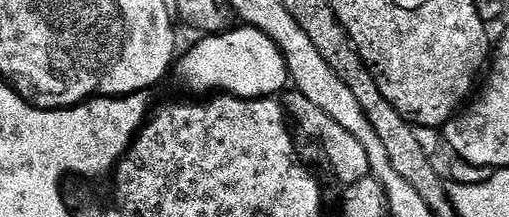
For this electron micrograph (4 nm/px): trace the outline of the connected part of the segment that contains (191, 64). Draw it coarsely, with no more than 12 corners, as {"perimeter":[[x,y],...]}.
{"perimeter":[[228,27],[178,57],[191,92],[262,100],[288,87],[261,30]]}

